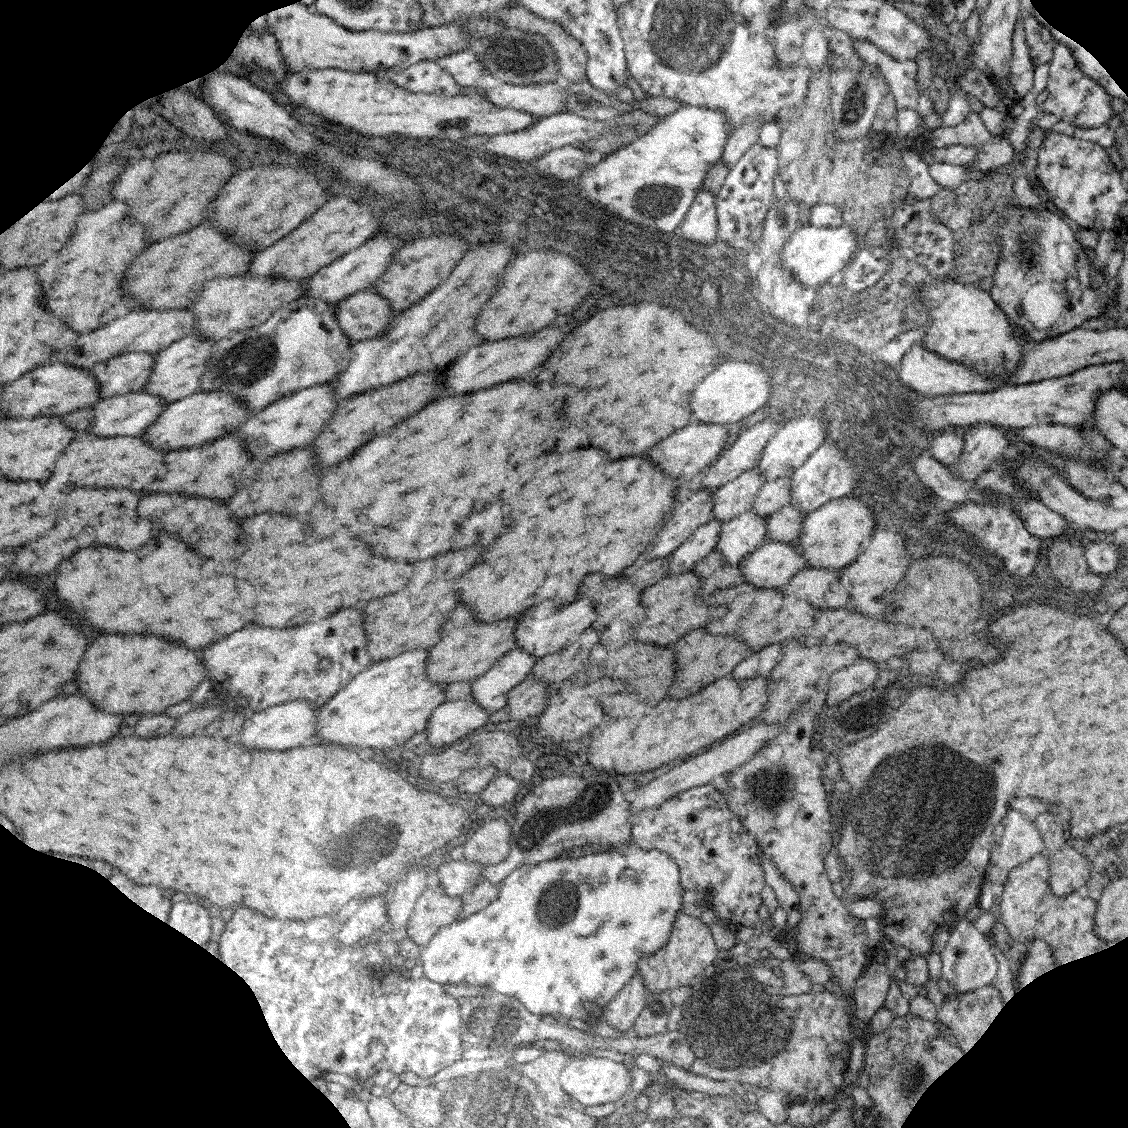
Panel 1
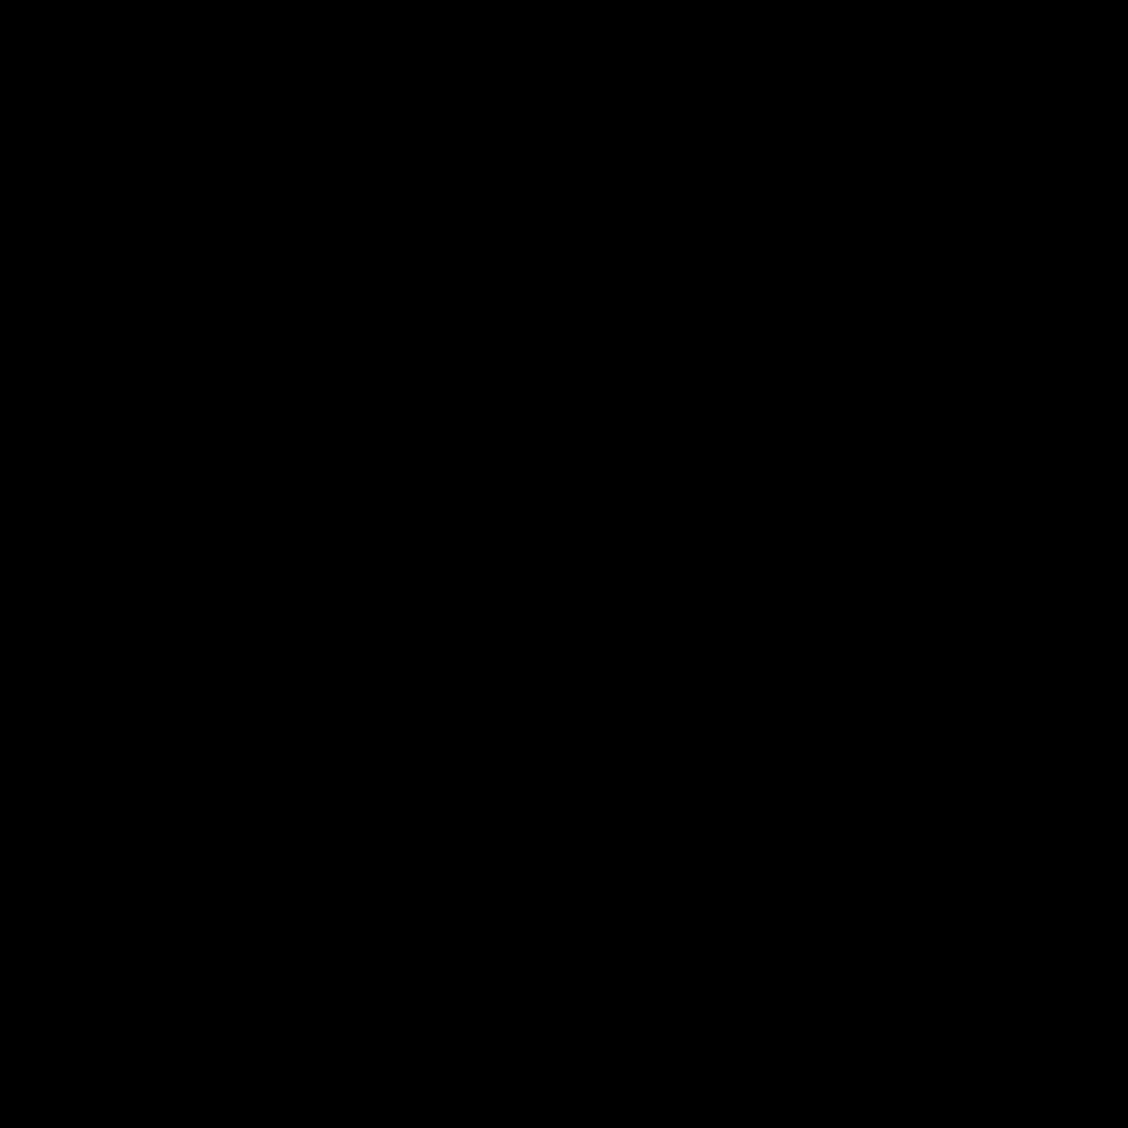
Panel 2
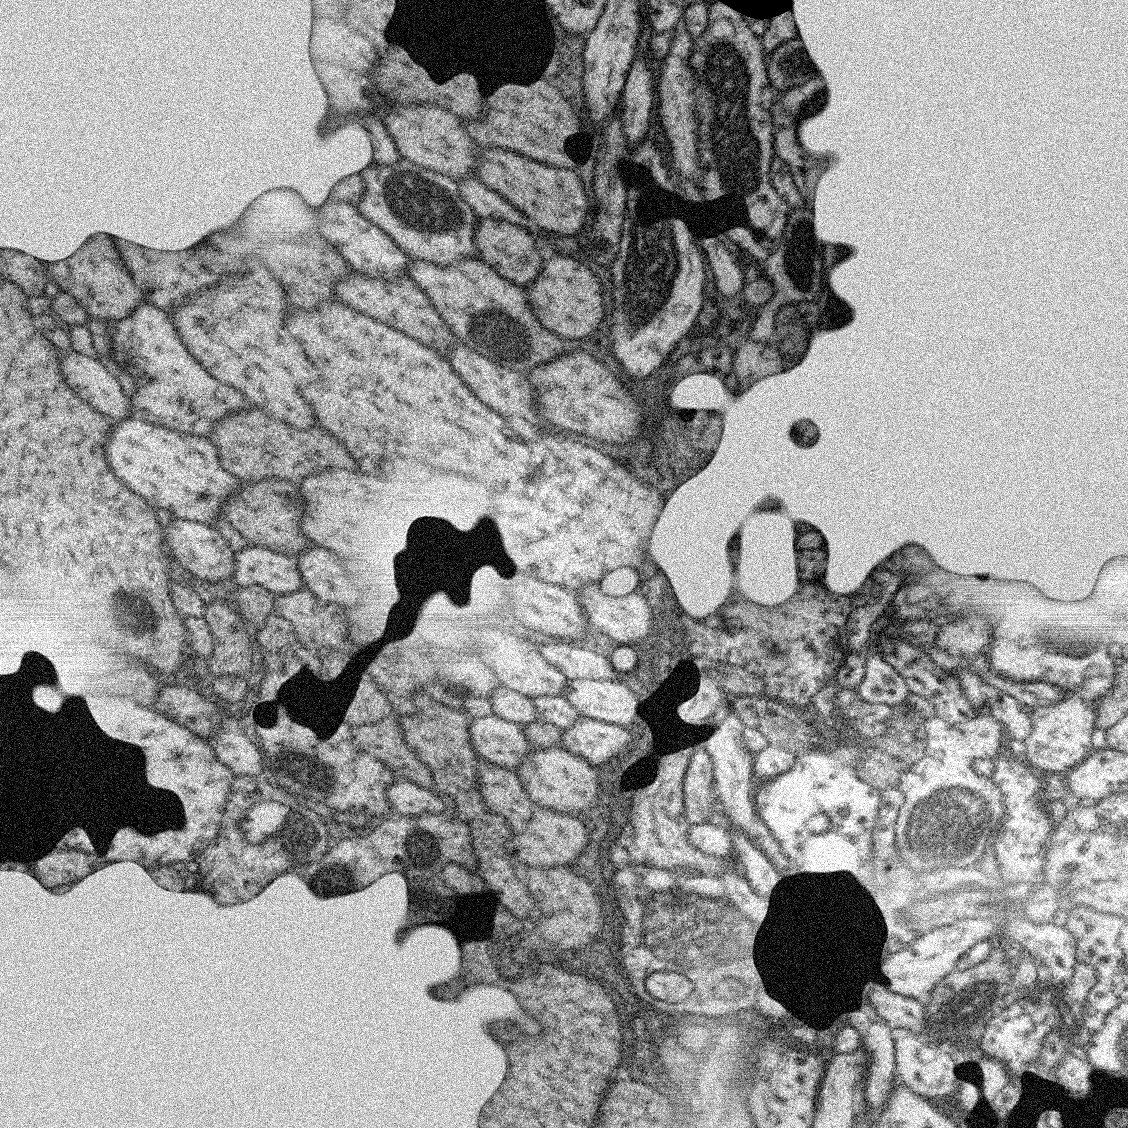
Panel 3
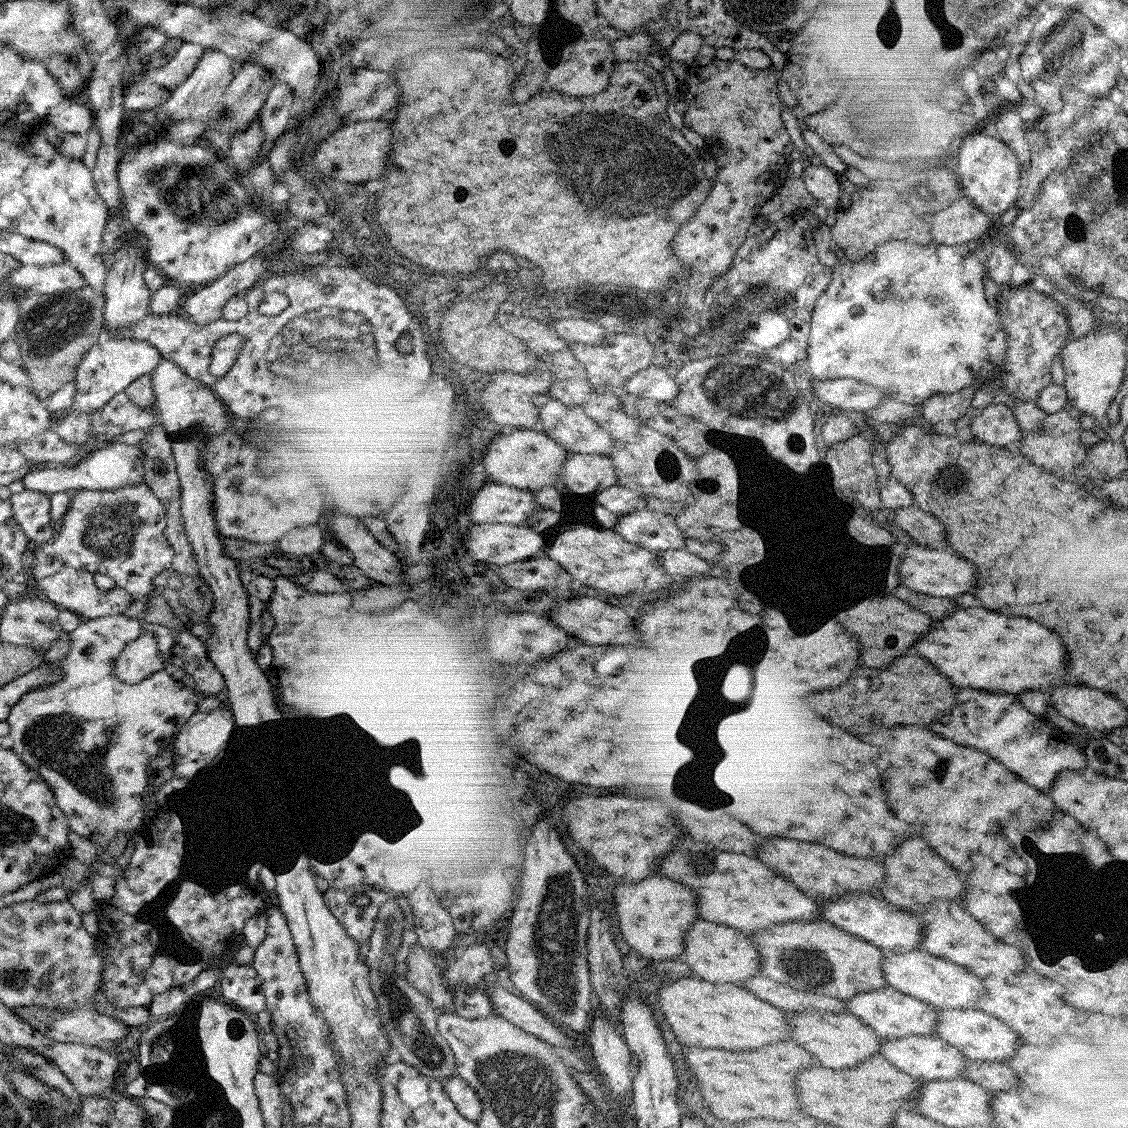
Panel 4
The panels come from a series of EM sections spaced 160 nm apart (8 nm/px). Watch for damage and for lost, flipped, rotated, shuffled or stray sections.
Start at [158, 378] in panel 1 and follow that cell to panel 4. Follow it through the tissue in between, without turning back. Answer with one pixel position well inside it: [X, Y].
[891, 1014]

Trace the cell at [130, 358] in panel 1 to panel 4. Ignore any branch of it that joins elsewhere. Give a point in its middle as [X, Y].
[927, 1058]

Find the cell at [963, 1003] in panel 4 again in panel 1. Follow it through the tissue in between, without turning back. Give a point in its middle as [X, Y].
[200, 417]

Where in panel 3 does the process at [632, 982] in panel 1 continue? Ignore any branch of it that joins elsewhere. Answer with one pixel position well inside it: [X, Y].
[51, 869]

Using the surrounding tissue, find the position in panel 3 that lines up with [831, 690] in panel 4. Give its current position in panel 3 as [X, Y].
[305, 455]

